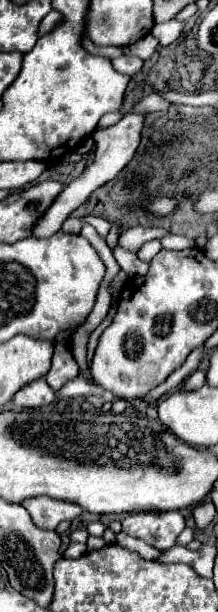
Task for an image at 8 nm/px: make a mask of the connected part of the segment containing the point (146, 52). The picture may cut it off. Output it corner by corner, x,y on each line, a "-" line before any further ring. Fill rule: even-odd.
145,35
143,39
139,39
127,47
127,55
137,55
139,59
149,59
153,55
153,51
157,49
157,45
159,45
159,41
153,35

